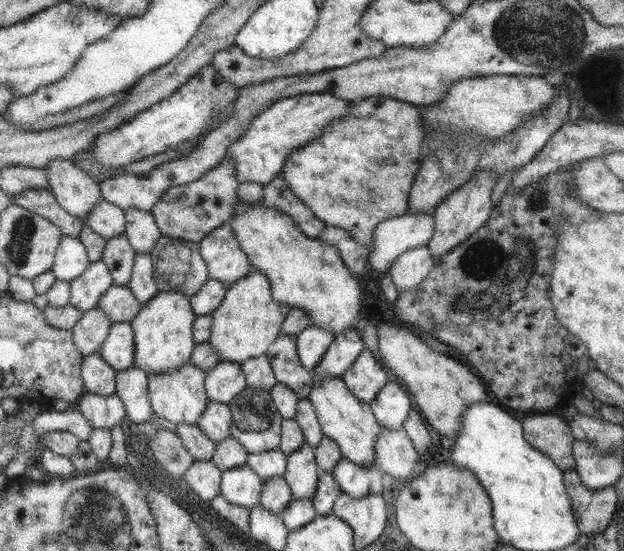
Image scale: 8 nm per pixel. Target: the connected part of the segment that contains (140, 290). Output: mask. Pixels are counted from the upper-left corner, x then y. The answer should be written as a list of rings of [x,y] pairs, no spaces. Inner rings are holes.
[[[139,253],[136,255],[134,273],[127,285],[135,294],[141,304],[147,304],[158,296],[158,282],[154,277],[154,258],[151,253]]]

